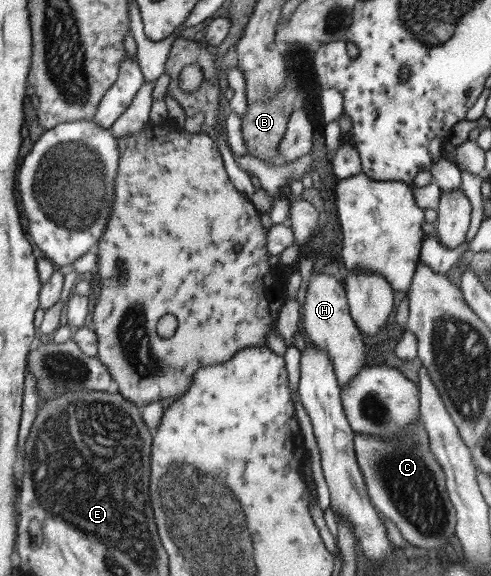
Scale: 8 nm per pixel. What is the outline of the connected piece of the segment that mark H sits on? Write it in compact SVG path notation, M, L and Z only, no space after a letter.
M320 266L315 269L305 289L302 321L306 339L322 349L330 359L339 387L346 384L355 372L367 366L367 350L363 348L365 343L351 319L343 283L323 273Z

